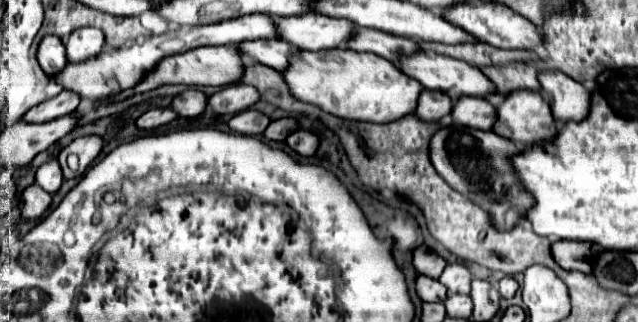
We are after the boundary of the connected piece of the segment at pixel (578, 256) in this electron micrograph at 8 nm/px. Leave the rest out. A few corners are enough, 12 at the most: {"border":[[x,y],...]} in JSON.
{"border":[[558,241],[552,257],[562,269],[590,275],[592,243]]}

